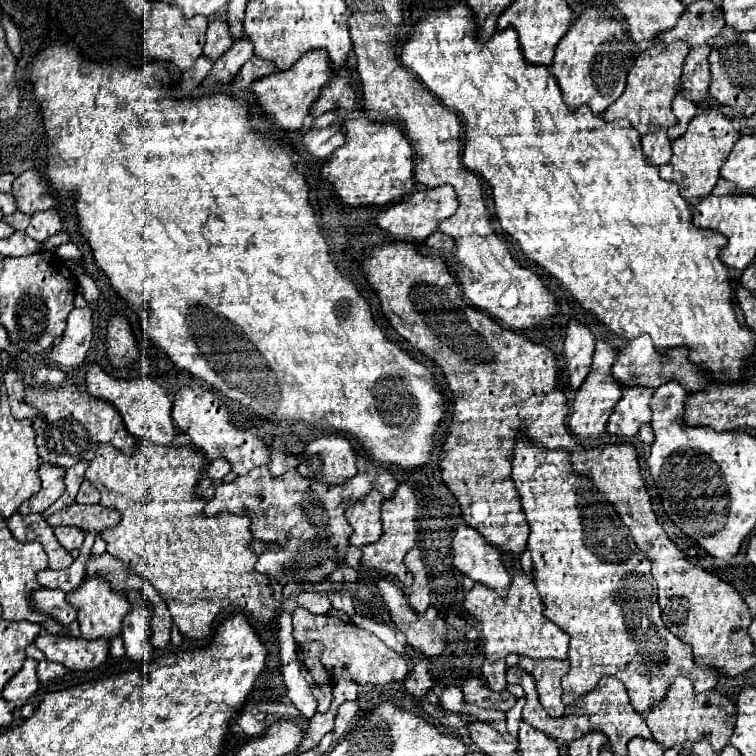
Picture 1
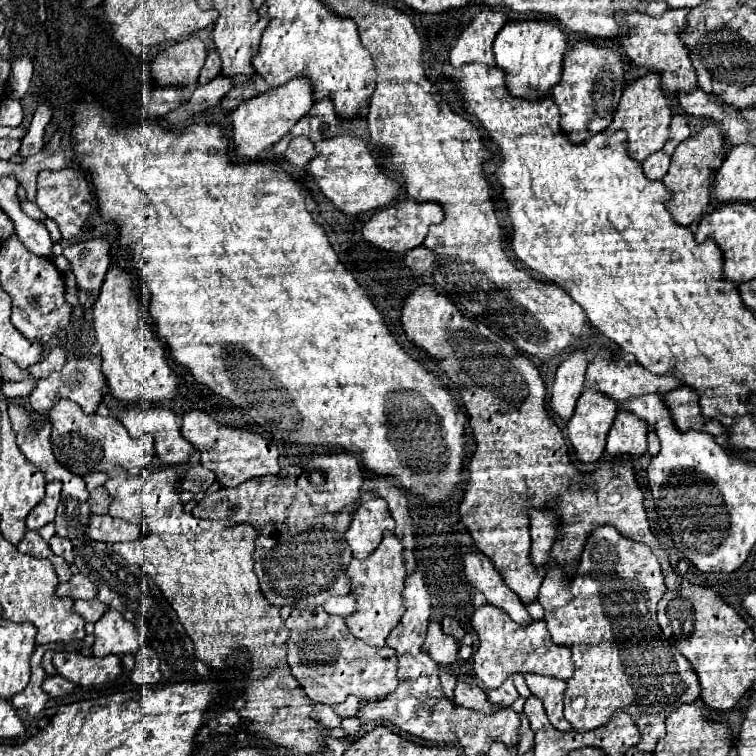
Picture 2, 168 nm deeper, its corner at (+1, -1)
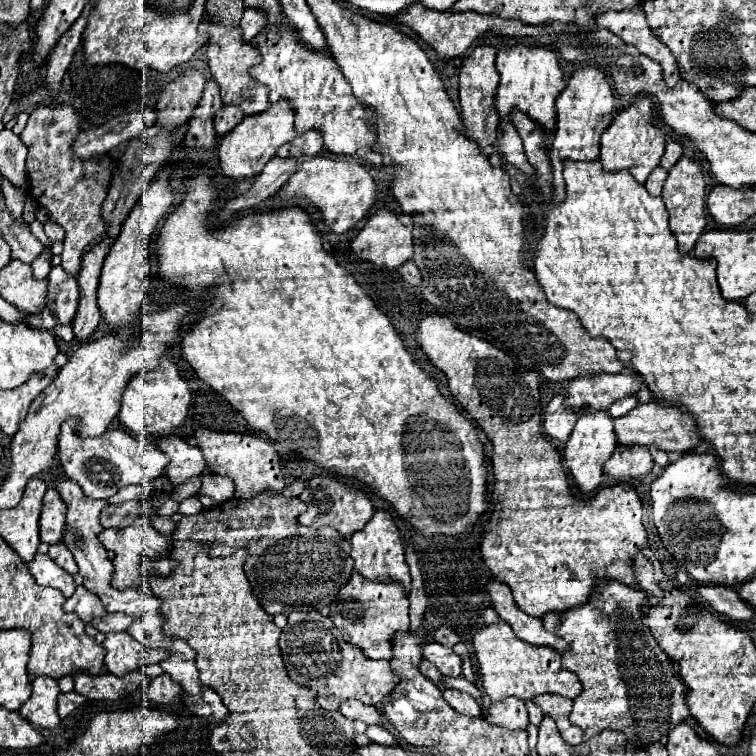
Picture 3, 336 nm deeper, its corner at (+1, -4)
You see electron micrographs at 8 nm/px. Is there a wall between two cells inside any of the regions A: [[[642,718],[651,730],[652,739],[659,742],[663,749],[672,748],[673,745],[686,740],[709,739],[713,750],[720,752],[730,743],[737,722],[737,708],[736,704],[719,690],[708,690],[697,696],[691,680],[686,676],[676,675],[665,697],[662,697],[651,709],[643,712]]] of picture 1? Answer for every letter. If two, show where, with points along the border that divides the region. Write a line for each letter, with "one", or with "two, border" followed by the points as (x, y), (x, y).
A: one

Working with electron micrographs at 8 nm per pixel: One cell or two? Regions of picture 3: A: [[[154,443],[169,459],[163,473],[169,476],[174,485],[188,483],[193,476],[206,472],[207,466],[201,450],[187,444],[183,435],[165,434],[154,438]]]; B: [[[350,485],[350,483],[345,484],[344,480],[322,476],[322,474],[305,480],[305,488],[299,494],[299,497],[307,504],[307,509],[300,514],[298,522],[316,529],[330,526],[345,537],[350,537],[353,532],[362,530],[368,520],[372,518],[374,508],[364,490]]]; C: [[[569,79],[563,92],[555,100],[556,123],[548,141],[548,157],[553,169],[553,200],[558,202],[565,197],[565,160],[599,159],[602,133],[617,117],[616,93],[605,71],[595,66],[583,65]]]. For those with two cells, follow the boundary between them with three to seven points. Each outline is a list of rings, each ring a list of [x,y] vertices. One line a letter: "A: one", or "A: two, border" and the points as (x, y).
A: one
B: one
C: one

